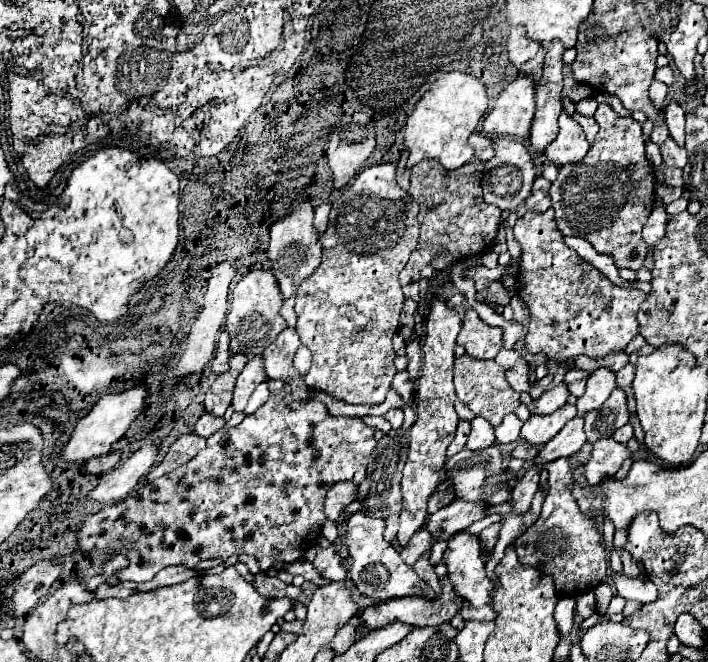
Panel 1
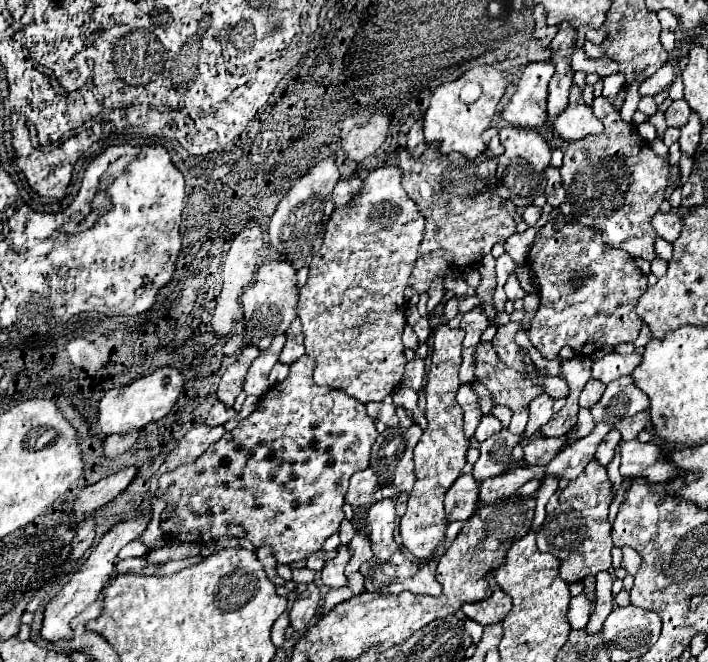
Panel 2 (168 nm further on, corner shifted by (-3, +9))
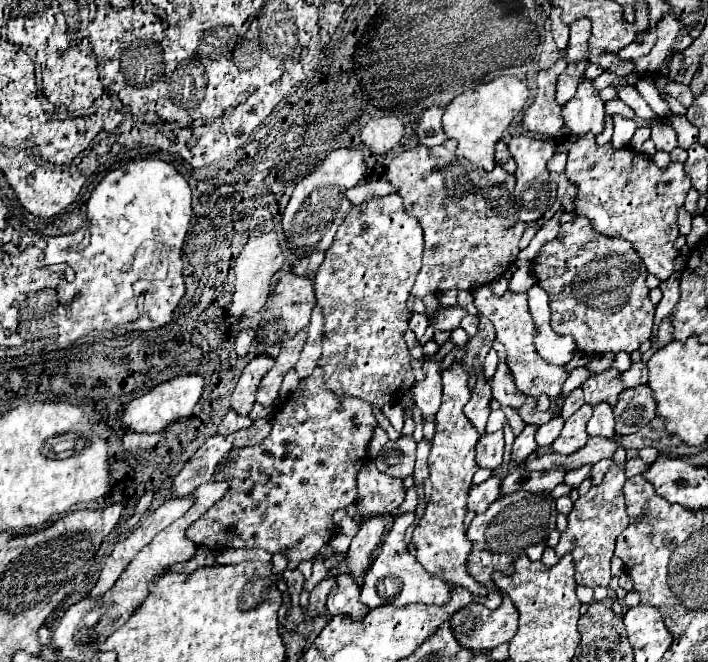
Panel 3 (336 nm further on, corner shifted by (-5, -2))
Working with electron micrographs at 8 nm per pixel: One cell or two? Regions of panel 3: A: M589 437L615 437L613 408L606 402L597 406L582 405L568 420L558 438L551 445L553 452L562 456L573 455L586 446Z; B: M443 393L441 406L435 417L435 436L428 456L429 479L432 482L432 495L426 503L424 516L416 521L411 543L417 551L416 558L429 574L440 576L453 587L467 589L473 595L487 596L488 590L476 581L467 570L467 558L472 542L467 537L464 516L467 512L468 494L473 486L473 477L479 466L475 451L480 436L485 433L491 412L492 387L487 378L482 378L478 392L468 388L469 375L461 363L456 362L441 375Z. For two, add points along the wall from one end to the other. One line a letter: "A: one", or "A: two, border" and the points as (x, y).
A: two, border (593, 407), (586, 423), (586, 433), (589, 436)
B: two, border (470, 398), (462, 410), (469, 422), (481, 434)

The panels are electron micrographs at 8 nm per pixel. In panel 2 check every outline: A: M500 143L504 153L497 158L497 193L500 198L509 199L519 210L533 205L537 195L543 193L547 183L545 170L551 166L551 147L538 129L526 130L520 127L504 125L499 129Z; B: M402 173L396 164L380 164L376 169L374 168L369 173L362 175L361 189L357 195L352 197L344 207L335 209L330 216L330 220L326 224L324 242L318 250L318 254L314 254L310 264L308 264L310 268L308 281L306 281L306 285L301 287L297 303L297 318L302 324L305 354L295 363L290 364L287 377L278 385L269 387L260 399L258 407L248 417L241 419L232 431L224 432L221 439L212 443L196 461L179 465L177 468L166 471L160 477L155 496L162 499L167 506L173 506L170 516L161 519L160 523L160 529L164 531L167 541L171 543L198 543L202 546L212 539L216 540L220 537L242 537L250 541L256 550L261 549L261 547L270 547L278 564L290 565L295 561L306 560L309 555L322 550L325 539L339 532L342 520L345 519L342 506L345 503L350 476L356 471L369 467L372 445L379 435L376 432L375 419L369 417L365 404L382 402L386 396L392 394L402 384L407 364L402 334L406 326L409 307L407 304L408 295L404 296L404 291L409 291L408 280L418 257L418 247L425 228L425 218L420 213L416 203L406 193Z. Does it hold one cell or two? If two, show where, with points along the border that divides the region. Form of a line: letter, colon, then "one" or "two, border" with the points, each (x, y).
A: one
B: two, border (304, 354), (314, 363), (312, 378), (317, 384), (342, 390), (364, 404)

